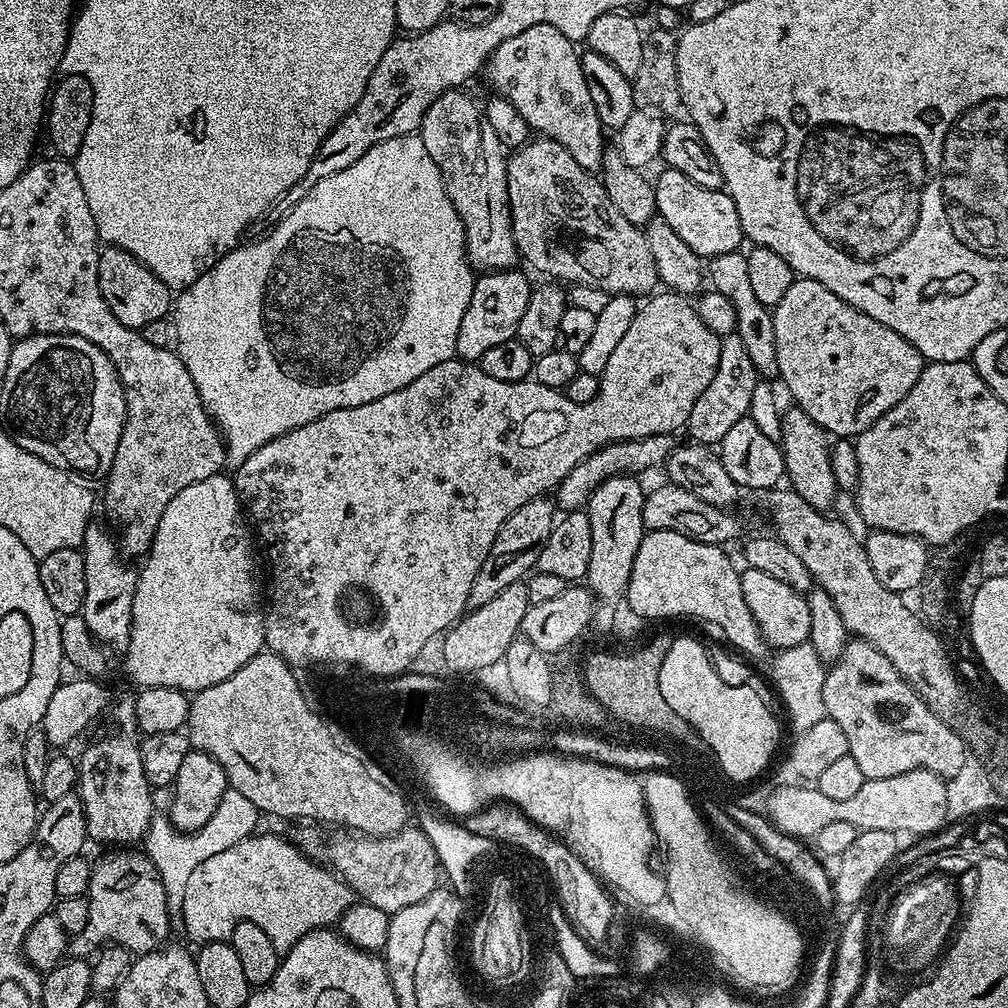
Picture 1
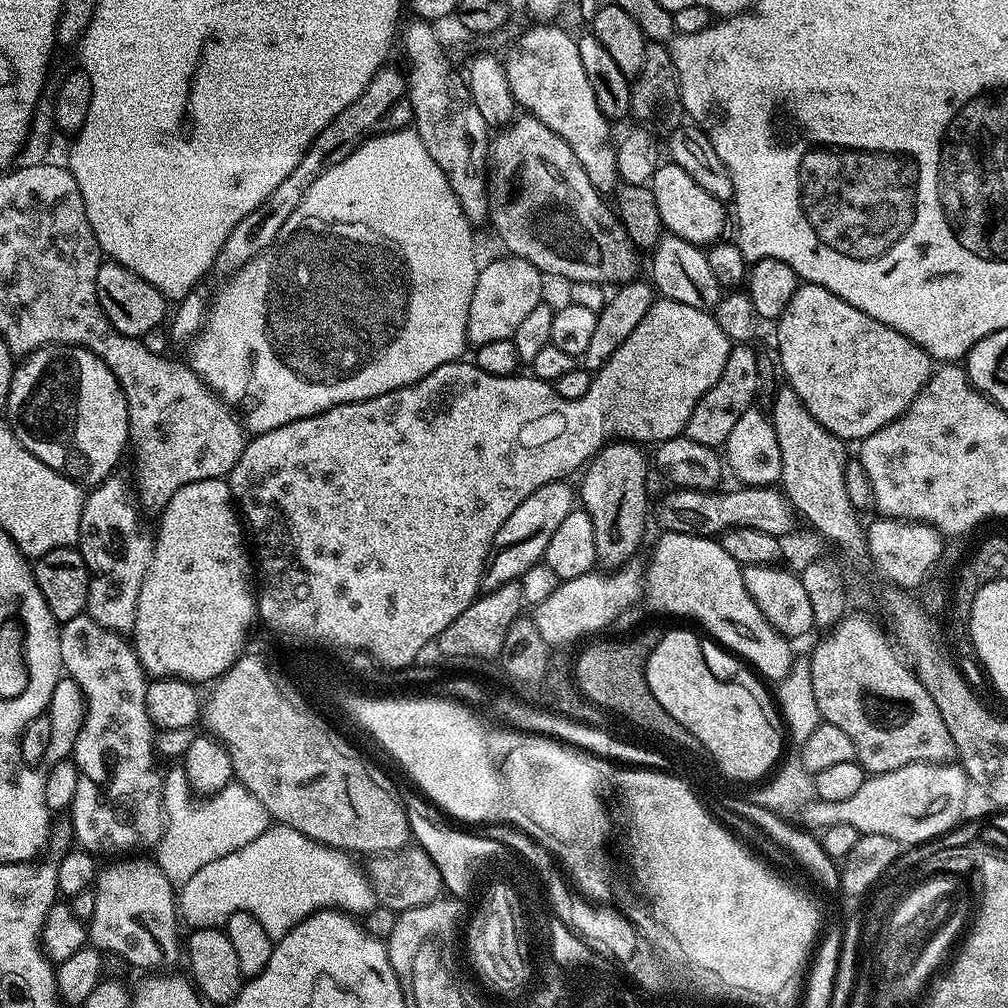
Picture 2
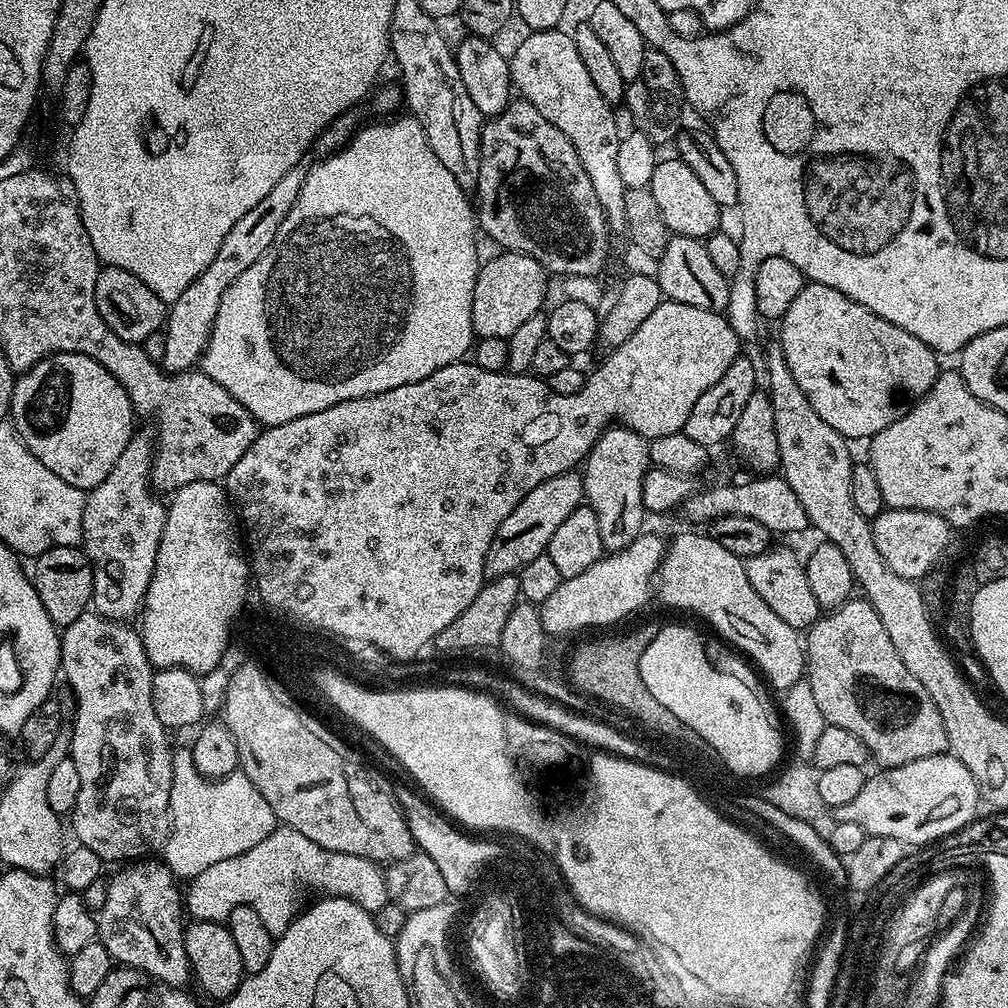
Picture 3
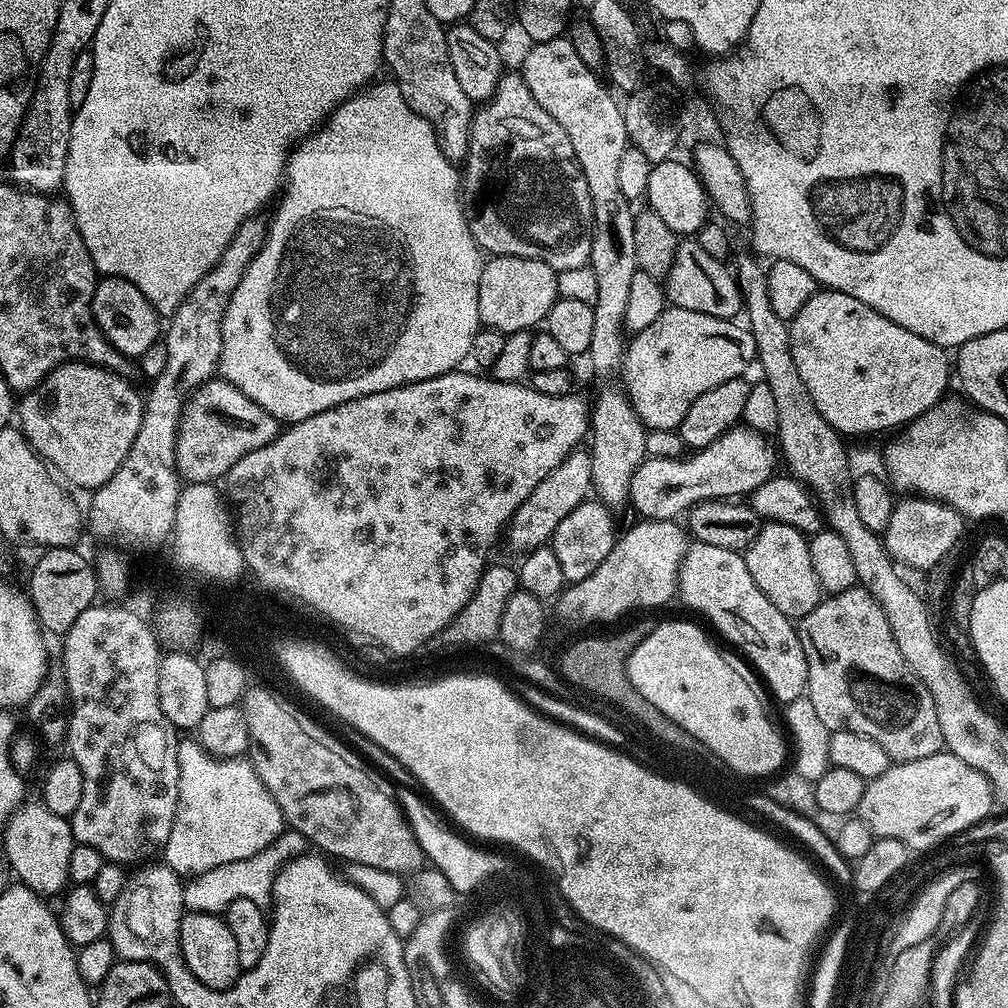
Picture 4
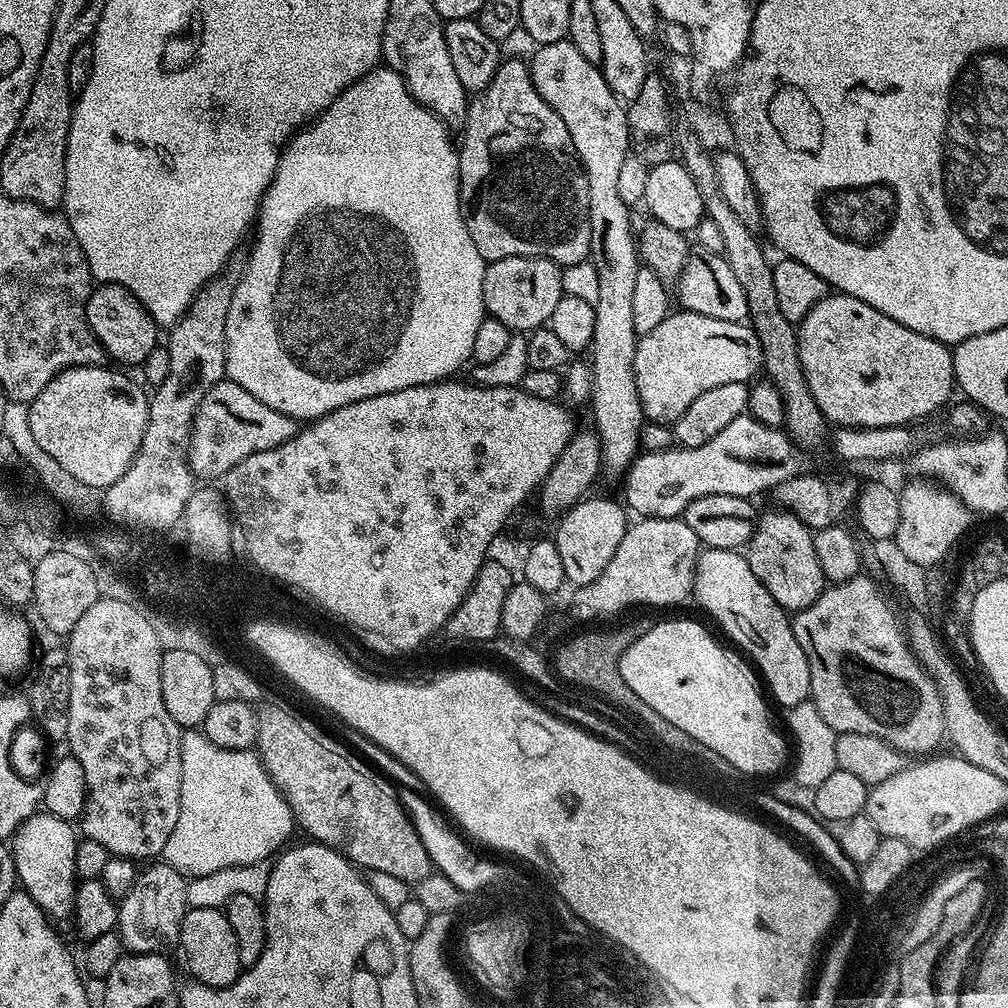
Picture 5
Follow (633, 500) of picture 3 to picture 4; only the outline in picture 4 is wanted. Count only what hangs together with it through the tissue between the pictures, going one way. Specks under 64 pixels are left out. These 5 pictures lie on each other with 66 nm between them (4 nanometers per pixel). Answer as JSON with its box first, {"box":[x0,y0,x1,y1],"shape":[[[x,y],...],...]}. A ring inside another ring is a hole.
{"box":[590,391,648,510],"shape":[[[623,391],[604,392],[597,398],[590,412],[590,455],[592,458],[592,486],[601,504],[617,510],[629,503],[634,470],[646,458],[648,432],[638,418]]]}

